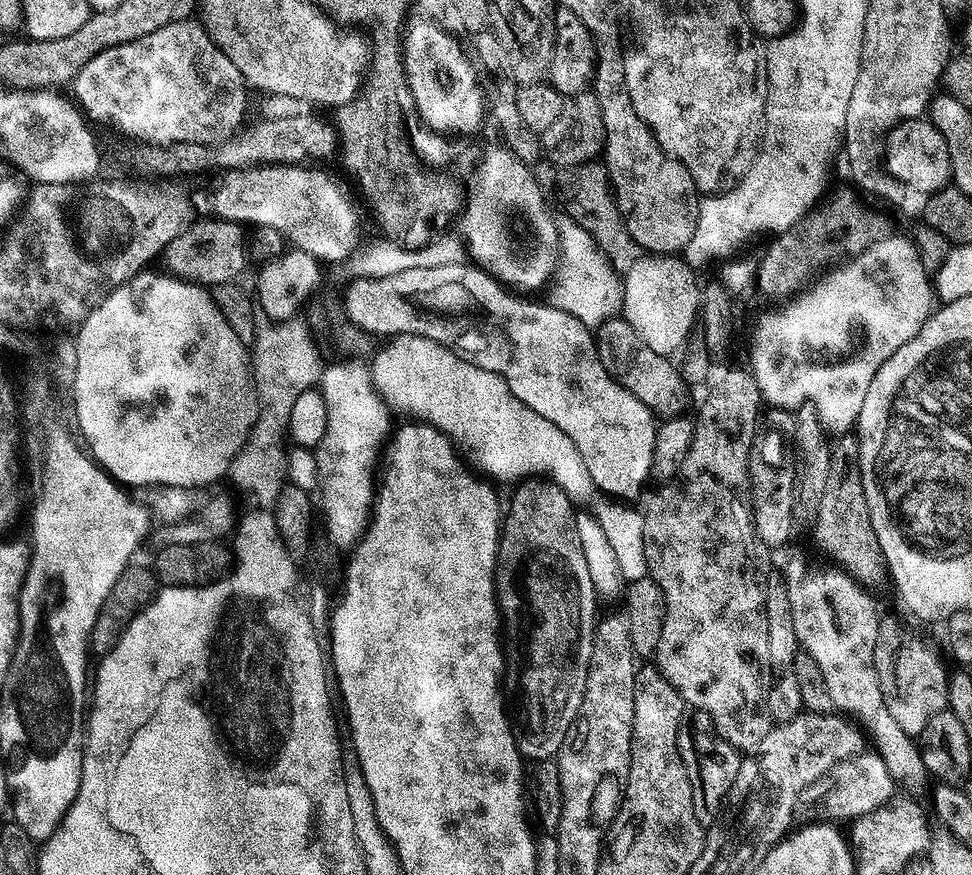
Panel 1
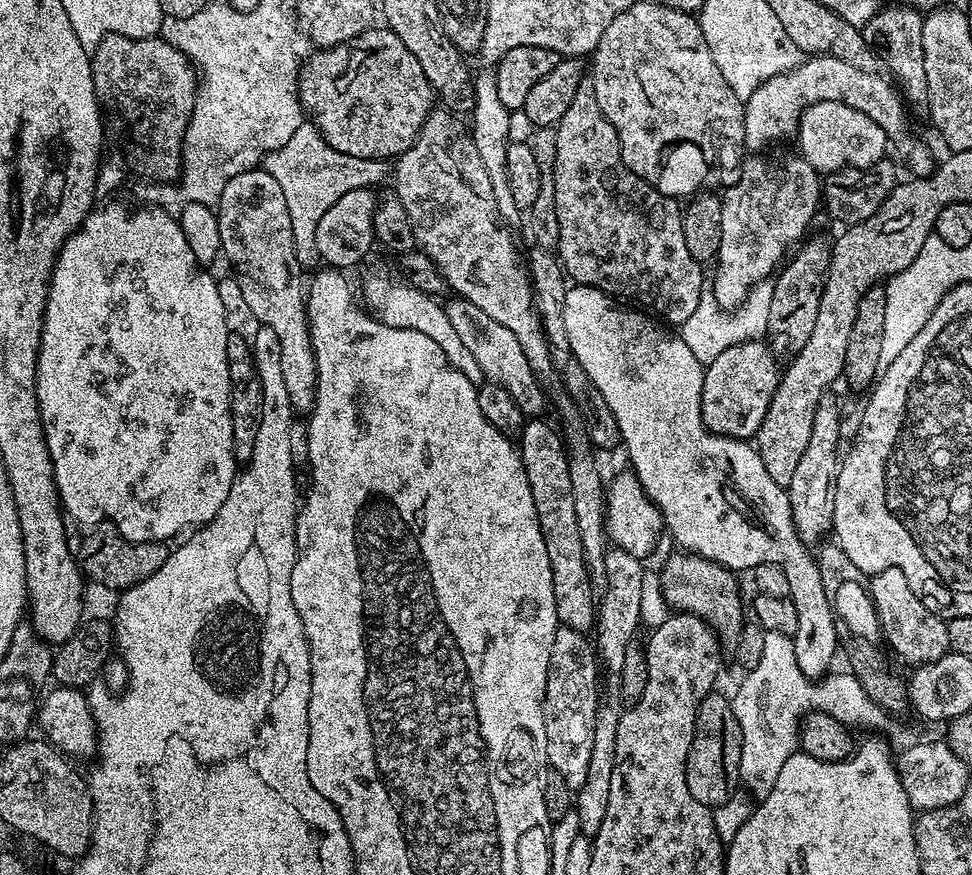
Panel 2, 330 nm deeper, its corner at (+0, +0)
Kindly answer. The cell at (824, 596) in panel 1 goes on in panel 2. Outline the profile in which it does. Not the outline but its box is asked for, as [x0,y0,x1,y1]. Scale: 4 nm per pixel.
[786,394,842,546]

